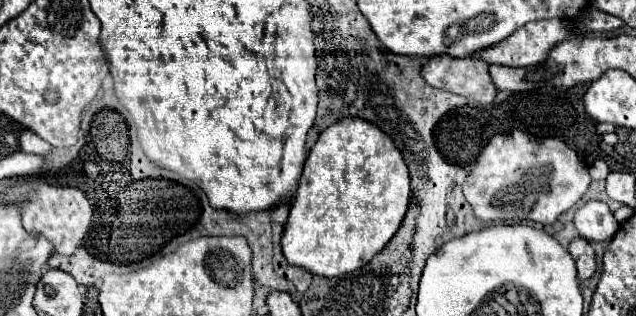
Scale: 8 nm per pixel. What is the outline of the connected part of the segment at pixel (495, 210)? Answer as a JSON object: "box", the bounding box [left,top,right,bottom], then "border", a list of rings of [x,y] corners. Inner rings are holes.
{"box":[463,130,591,224],"border":[[[513,130],[509,134],[493,136],[481,150],[475,170],[467,176],[463,186],[463,196],[471,204],[475,216],[483,222],[533,220],[539,224],[553,224],[583,198],[589,184],[591,176],[587,168],[563,140],[535,138],[527,132]]]}

